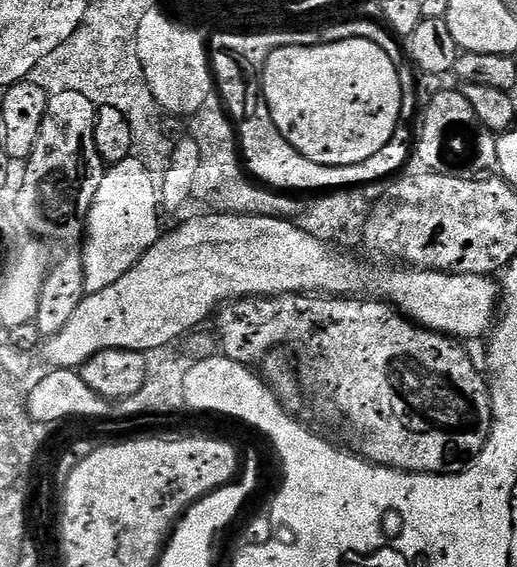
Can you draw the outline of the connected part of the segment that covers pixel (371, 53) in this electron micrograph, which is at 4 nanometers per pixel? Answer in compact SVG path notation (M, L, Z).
M364 39L339 40L336 43L315 44L312 47L277 48L268 56L267 63L261 70L263 103L273 117L277 129L285 137L285 141L289 141L289 145L293 145L293 149L297 149L302 155L309 157L309 161L317 161L317 165L329 165L330 167L357 165L361 161L369 161L369 157L373 157L373 153L385 149L385 145L389 145L389 141L401 125L402 119L399 118L403 115L405 104L403 102L403 79L401 74L399 75L399 69L396 63L389 61L389 53L384 53L377 45L373 45L373 41L365 41Z

